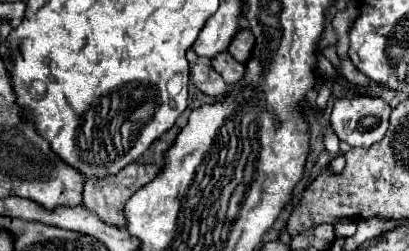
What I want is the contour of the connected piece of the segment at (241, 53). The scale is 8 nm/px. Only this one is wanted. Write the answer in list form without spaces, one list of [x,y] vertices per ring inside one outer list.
[[[240,30],[240,32],[236,34],[236,38],[232,40],[228,52],[230,52],[240,64],[246,64],[246,62],[250,60],[250,56],[252,56],[254,42],[256,42],[256,40],[254,40],[254,36],[252,36],[248,30]]]

